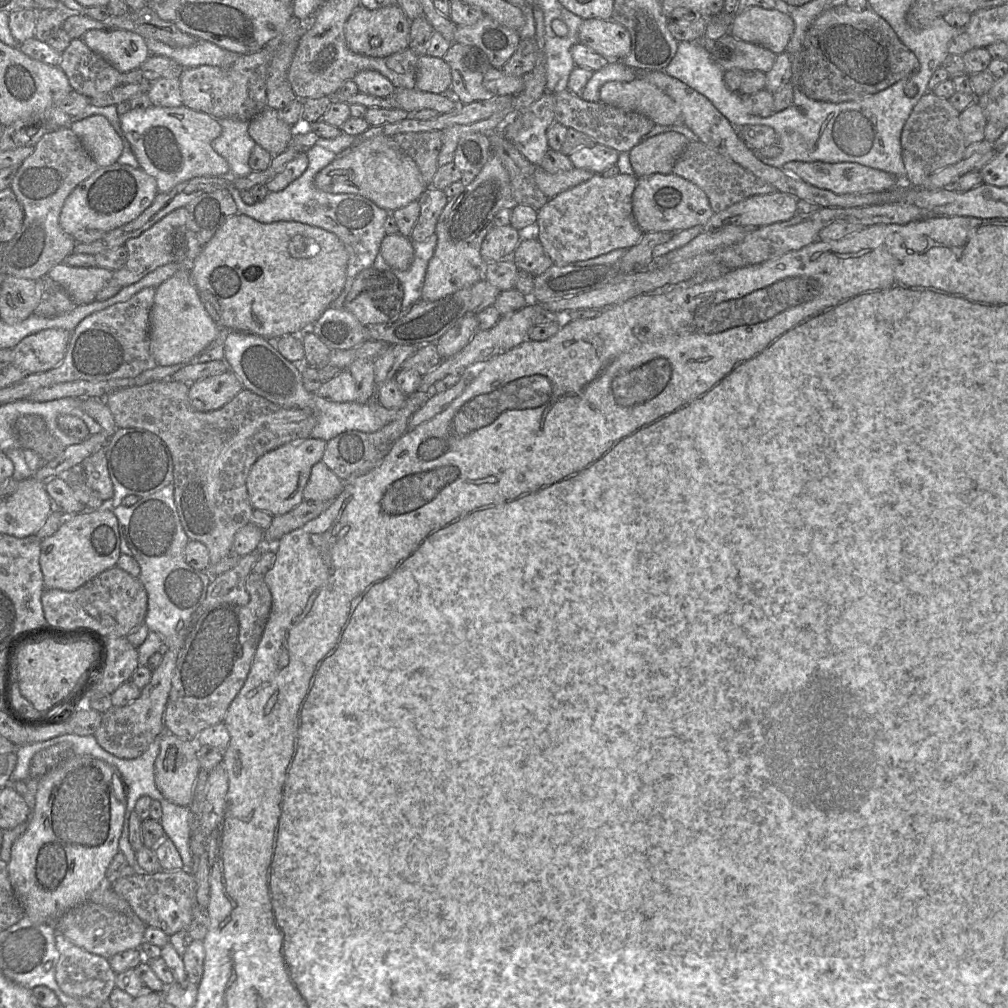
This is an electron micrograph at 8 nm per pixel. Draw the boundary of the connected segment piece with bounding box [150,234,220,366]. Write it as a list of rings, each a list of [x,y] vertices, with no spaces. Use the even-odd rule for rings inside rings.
[[[183,234],[177,240],[175,263],[179,263],[179,270],[155,288],[150,310],[150,351],[159,366],[190,362],[217,338],[220,328],[205,309],[199,291],[191,279]]]

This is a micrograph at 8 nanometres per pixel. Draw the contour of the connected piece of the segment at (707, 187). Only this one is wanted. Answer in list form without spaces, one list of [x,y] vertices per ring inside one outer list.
[[[700,141],[689,142],[676,161],[672,173],[692,182],[703,190],[714,214],[751,196],[777,192],[777,189],[770,183],[758,178],[734,162],[729,156],[713,150]]]

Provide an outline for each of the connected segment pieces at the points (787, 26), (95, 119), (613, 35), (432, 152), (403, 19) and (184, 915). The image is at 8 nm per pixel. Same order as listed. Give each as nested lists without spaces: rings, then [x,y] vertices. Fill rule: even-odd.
[[[752,6],[733,17],[730,34],[765,47],[776,55],[785,52],[794,32],[792,17],[784,12]]]
[[[93,115],[73,122],[70,129],[80,139],[98,168],[117,162],[122,152],[122,141],[104,116]]]
[[[612,19],[583,20],[579,29],[579,42],[612,61],[621,61],[631,50],[628,30]]]
[[[442,131],[399,133],[392,138],[415,162],[423,180],[429,186],[438,169],[437,159],[442,145]]]
[[[357,5],[345,23],[345,40],[348,48],[358,54],[386,57],[408,47],[412,21],[398,5],[368,9]]]
[[[160,870],[154,873],[138,871],[135,875],[110,879],[113,891],[126,900],[133,912],[150,927],[162,930],[171,936],[181,930],[188,930],[197,905],[197,884],[190,870]]]

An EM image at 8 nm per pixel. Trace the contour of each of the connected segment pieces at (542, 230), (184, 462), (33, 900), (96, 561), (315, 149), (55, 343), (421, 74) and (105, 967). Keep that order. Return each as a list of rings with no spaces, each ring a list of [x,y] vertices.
[[[594,174],[590,179],[550,198],[538,210],[536,223],[527,235],[533,235],[538,240],[554,265],[588,260],[616,249],[630,249],[644,234],[632,209],[632,194],[637,181],[638,177],[634,174],[619,174],[613,177]]]
[[[161,380],[153,381],[148,384],[132,387],[119,388],[105,397],[105,402],[109,407],[118,428],[142,428],[158,435],[167,445],[171,453],[173,462],[173,487],[174,487],[174,501],[178,511],[181,525],[190,540],[199,541],[203,543],[209,552],[209,561],[211,565],[217,564],[232,547],[235,534],[247,523],[250,522],[254,508],[251,505],[247,487],[246,479],[252,465],[265,453],[274,450],[284,444],[294,442],[300,439],[311,437],[311,432],[316,424],[315,417],[308,411],[301,409],[286,409],[280,407],[257,394],[243,389],[240,391],[230,402],[221,407],[220,409],[200,412],[195,410],[189,400],[189,383],[174,381],[174,380]]]
[[[84,754],[63,761],[56,768],[39,779],[36,793],[34,816],[27,830],[16,840],[12,847],[11,859],[8,864],[8,876],[14,893],[20,902],[25,916],[34,923],[57,922],[69,909],[77,904],[89,900],[90,895],[98,889],[108,878],[107,868],[112,859],[119,852],[119,839],[122,834],[124,816],[127,807],[127,788],[119,771],[108,763]]]
[[[85,510],[68,516],[50,537],[41,540],[40,568],[46,589],[73,592],[116,566],[121,552],[119,522],[110,510]]]
[[[313,145],[305,153],[308,165],[304,172],[283,190],[268,192],[265,198],[256,204],[246,204],[241,199],[242,191],[234,187],[229,187],[228,190],[237,205],[237,213],[249,216],[261,223],[296,221],[332,232],[339,238],[348,252],[346,282],[340,295],[331,302],[329,307],[343,308],[353,280],[359,272],[369,267],[390,270],[379,255],[381,241],[387,235],[384,221],[389,212],[357,194],[333,194],[319,190],[314,183],[316,174],[330,164],[337,155],[318,145]]]
[[[59,328],[31,334],[12,348],[12,364],[26,374],[53,369],[63,361],[69,338],[70,332]]]
[[[426,53],[418,57],[415,88],[436,94],[449,94],[451,71],[443,58]]]
[[[56,932],[55,943],[60,957],[56,967],[56,981],[60,989],[73,998],[90,998],[103,1003],[116,988],[116,973],[108,960],[72,944],[61,932]]]

